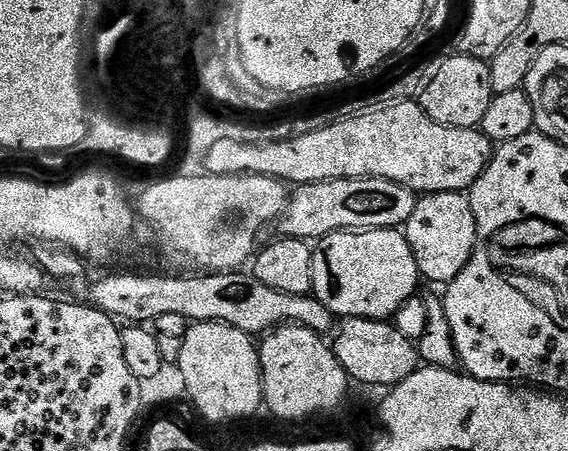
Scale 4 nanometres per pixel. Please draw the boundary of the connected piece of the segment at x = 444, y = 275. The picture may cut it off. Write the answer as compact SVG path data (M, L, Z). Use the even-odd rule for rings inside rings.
M451 191L437 195L420 195L414 205L414 213L410 213L408 222L403 224L402 234L407 239L410 249L414 253L414 261L418 265L421 276L432 283L447 285L452 283L466 269L470 257L476 248L476 222L472 200L467 194Z

